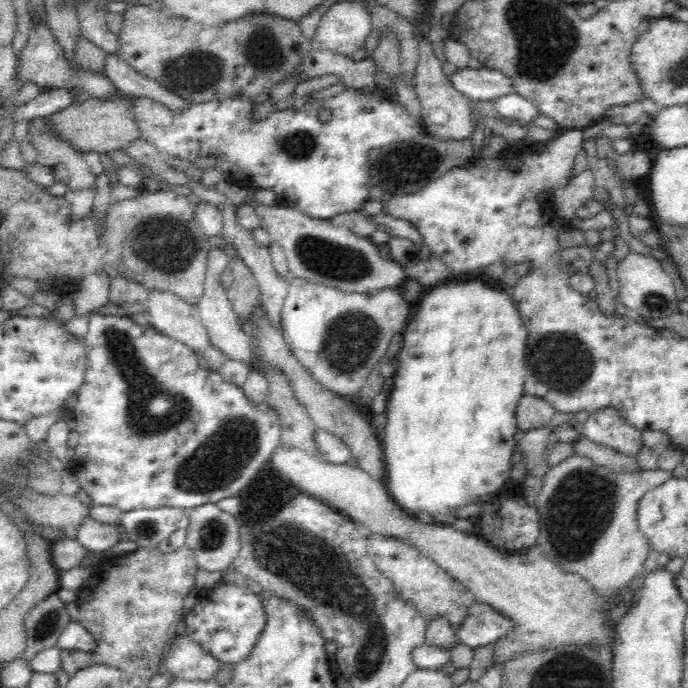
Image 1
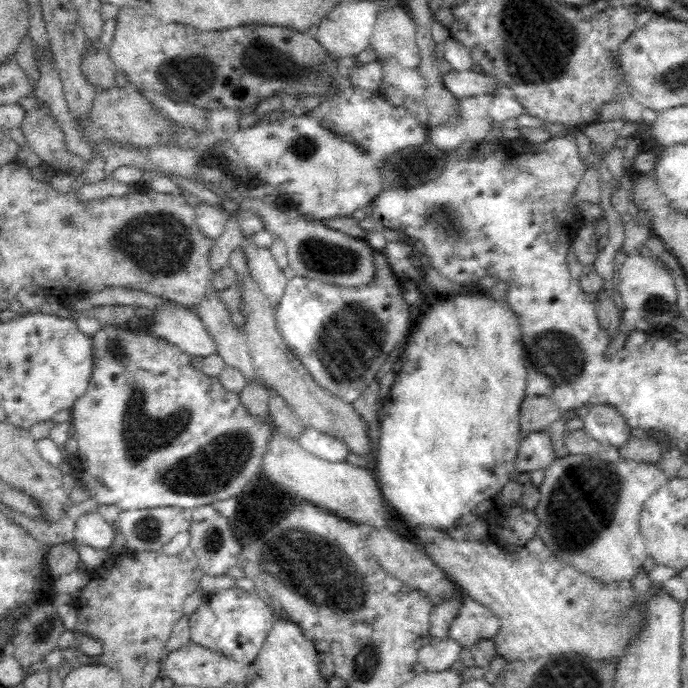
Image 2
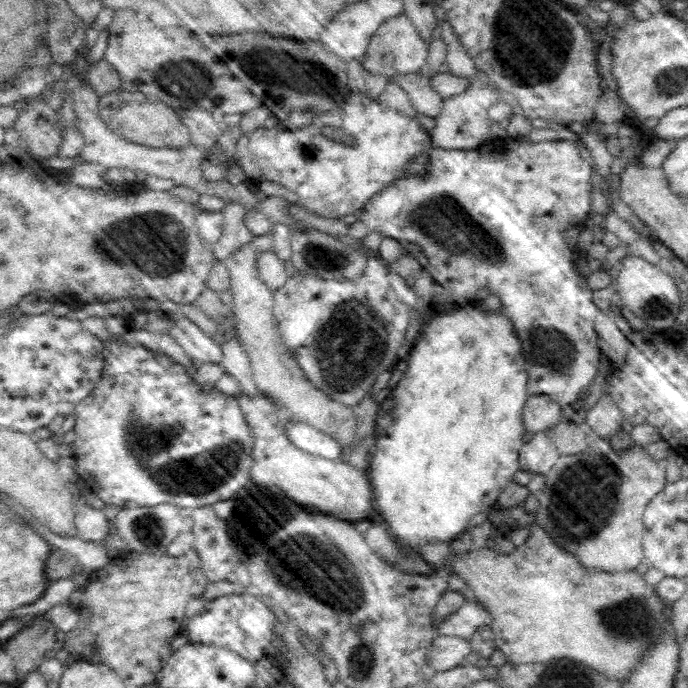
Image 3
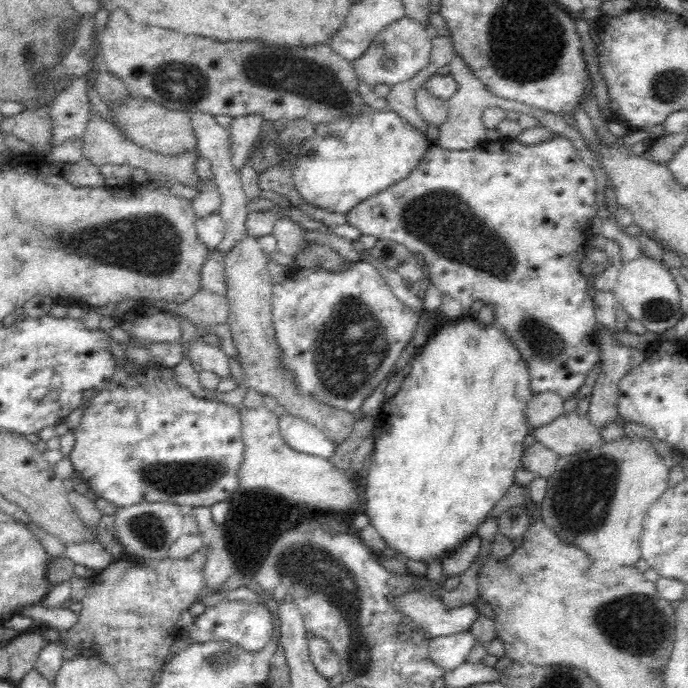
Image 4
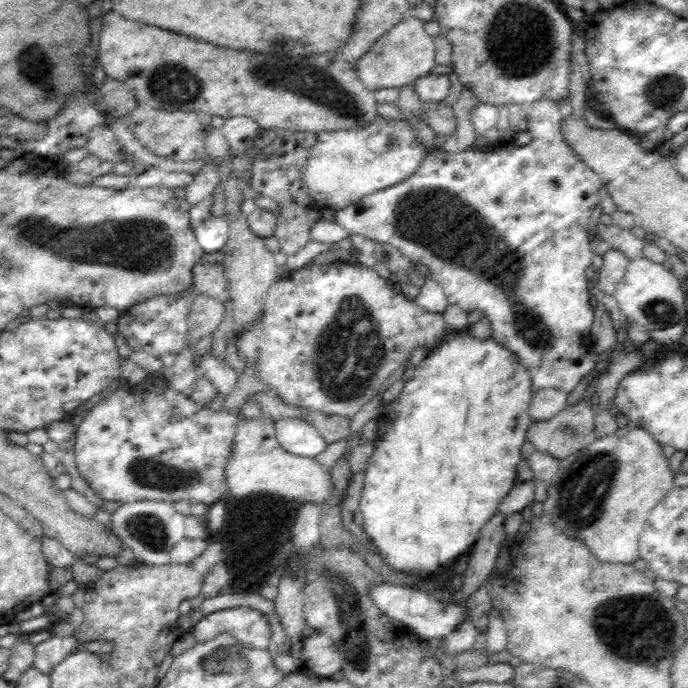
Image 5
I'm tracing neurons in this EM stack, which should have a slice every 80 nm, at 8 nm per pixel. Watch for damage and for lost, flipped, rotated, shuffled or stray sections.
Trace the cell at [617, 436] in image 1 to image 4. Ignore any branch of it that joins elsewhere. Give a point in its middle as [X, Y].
[618, 361]

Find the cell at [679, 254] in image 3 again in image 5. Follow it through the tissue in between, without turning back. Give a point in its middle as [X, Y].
[640, 181]

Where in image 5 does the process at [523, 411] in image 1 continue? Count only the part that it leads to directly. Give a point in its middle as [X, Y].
[546, 403]

